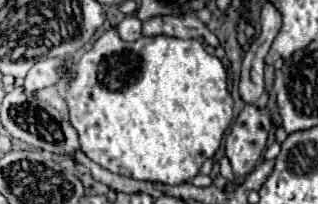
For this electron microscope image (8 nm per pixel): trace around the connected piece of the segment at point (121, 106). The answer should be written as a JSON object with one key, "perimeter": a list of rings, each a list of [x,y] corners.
{"perimeter":[[[110,28],[106,30],[94,44],[90,50],[86,50],[78,64],[74,66],[74,76],[70,78],[70,82],[66,84],[66,104],[68,104],[68,110],[70,110],[70,122],[72,126],[76,128],[78,136],[80,136],[80,146],[82,146],[82,152],[94,160],[96,164],[100,164],[102,168],[114,172],[114,174],[120,174],[120,176],[126,176],[126,178],[134,178],[134,180],[148,180],[148,182],[164,182],[164,184],[184,184],[184,182],[190,182],[200,166],[208,160],[208,158],[214,158],[214,154],[218,152],[220,148],[220,142],[222,142],[222,136],[224,132],[228,130],[232,118],[234,118],[234,100],[228,92],[228,82],[226,82],[226,70],[222,66],[222,62],[210,54],[202,42],[198,40],[180,40],[180,38],[170,38],[170,36],[142,36],[134,42],[126,42],[118,36],[118,30],[116,28]]]}

